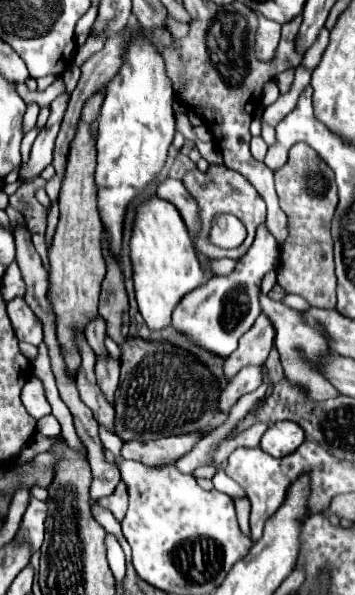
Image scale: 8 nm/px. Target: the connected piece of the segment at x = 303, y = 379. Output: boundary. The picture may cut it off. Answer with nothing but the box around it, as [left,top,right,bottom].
[260,291,338,401]

